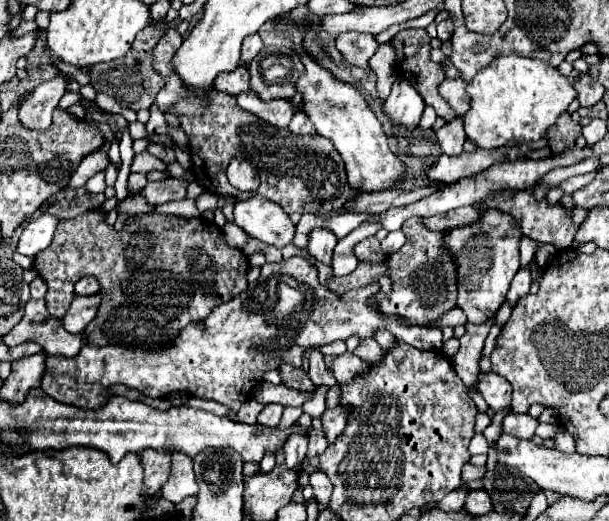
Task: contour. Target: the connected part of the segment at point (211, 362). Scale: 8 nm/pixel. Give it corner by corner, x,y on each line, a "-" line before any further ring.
293,256
293,258
287,258
283,262
277,262
277,264
263,264
261,268
261,276
257,282
251,282
249,288
245,292
241,292
239,296
235,296
233,300
213,308
211,316
205,318
203,322
199,324
189,324
185,330
181,330
181,334
177,336
177,340
173,342
173,348
169,350
159,350
159,352
145,352
145,350
129,350
129,348
119,348
119,346
105,346
105,348
97,348
97,346
91,346
91,344
85,344
81,348
81,352
75,356
75,358
65,358
65,356
49,356
47,358
47,364
45,364
45,372
43,372
43,382
41,382
41,388
55,400
59,402
65,402
65,404
75,404
79,408
99,408
101,404
105,404
105,400
109,398
109,394
105,392
111,384
125,384
127,388
135,388
139,392
143,392
145,396
151,396
151,398
165,398
167,394
175,392
175,390
183,390
183,392
189,392
191,396
197,396
197,398
203,398
203,400
215,400
215,402
221,402
225,406
229,406
233,410
233,414
239,410
239,406
249,400
249,392
251,388
255,388
255,384
261,382
261,376
267,372
267,370
273,370
273,368
279,368
281,364
293,364
295,368
301,368
303,366
303,352
307,346
325,346
325,344
331,344
331,342
337,342
337,340
347,340
351,336
357,336
359,340
367,340
367,338
375,338
375,332
377,330
385,330
385,322
387,320
395,320
397,324
403,324
403,326
413,326
409,324
403,316
393,316
393,314
383,314
381,310
375,310
367,304
367,298
373,294
373,288
359,288
359,290
351,290
349,294
345,296
333,296
333,292
329,292
317,278
317,268
313,264
309,264
307,260
299,258
299,256

